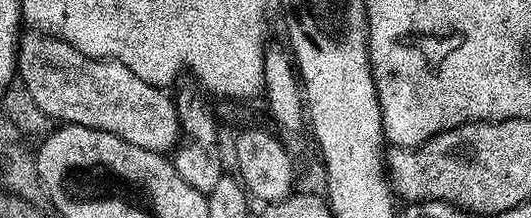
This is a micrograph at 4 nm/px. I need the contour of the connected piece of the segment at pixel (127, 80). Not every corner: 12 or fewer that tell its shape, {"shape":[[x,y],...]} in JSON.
{"shape":[[60,37],[19,42],[17,77],[63,123],[166,154],[174,96]]}

